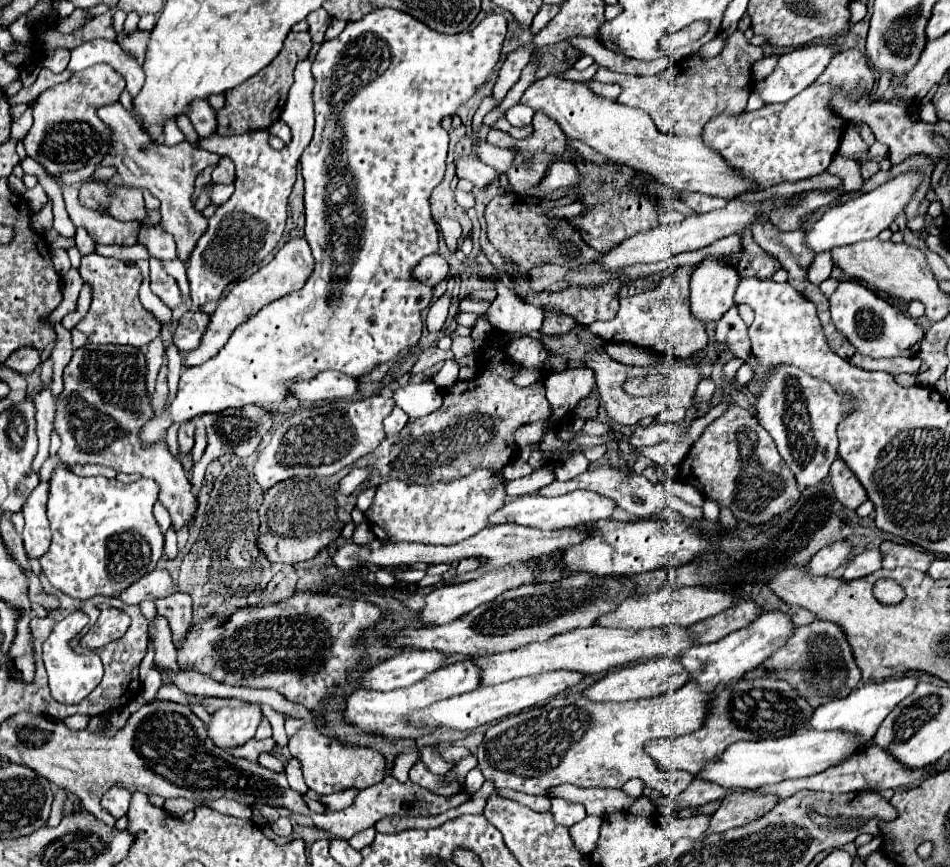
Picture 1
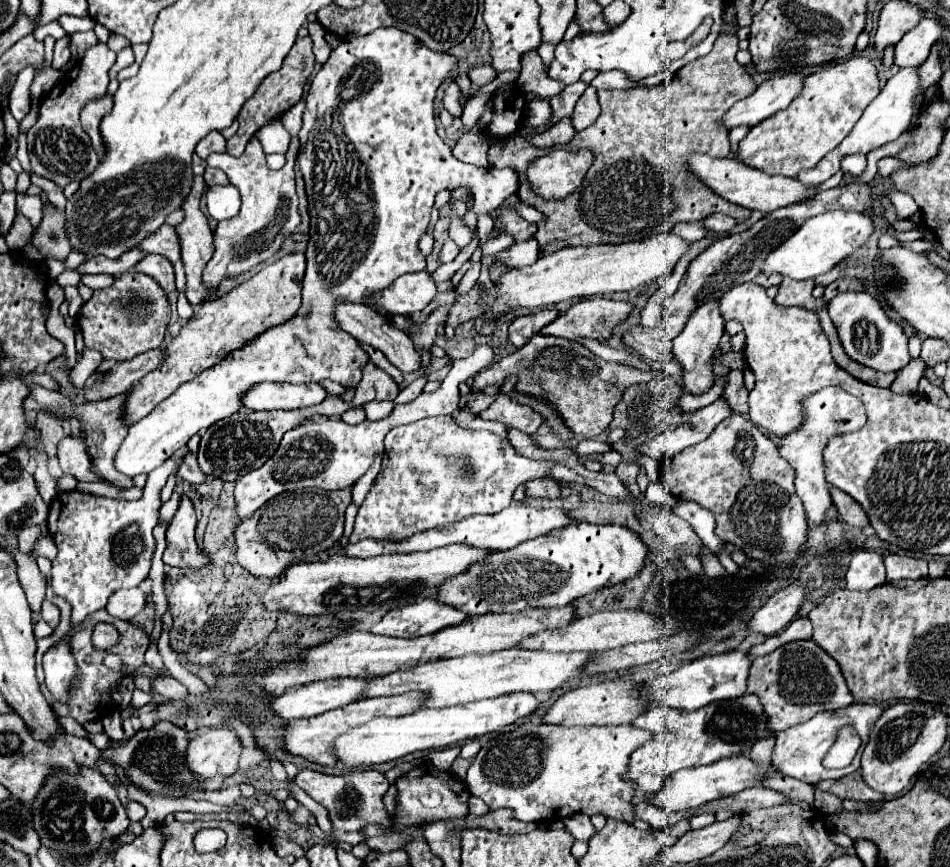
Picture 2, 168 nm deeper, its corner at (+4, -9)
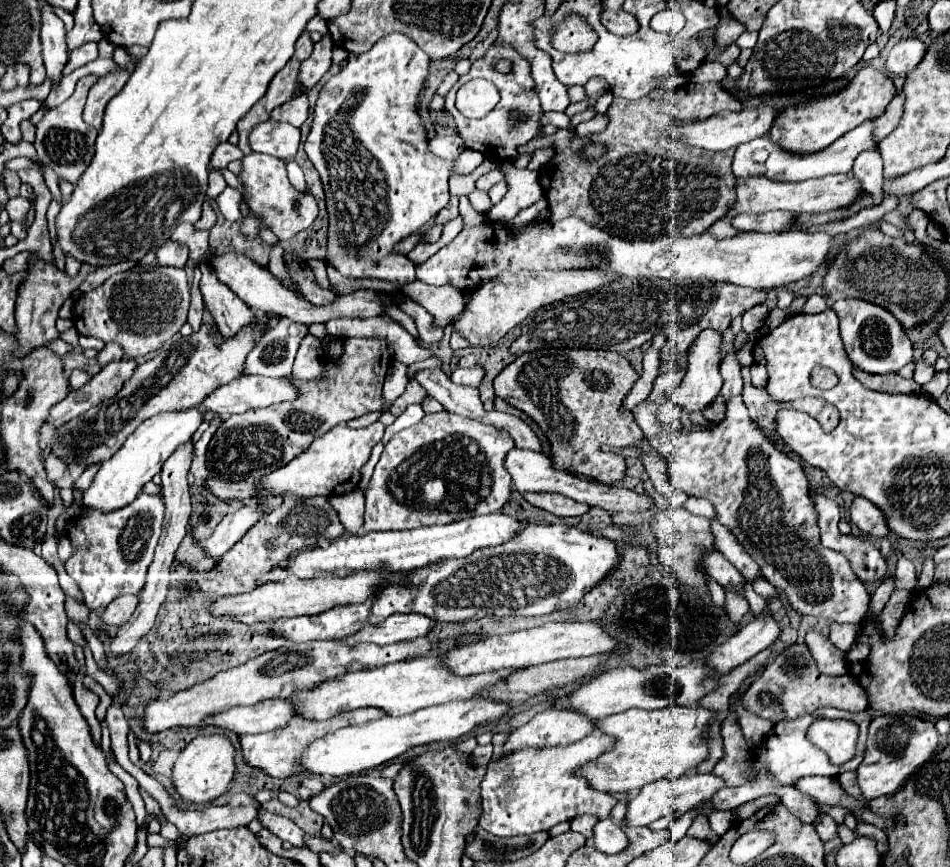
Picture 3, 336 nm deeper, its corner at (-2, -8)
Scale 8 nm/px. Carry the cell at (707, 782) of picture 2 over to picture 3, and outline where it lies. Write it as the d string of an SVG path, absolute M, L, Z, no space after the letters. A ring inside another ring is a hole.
M712 772L708 774L686 774L678 780L672 778L660 778L656 782L646 784L640 792L636 792L630 802L628 802L628 812L624 822L626 824L634 824L634 826L648 826L650 822L664 818L664 816L682 816L684 812L692 810L698 804L704 804L708 800L712 800L712 796L722 790L726 784L720 776L714 776Z

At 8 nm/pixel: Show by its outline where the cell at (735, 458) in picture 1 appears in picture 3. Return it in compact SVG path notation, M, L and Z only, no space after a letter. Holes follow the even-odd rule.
M740 396L738 400L726 402L726 418L720 424L712 424L710 428L698 432L672 430L666 426L662 434L650 440L650 446L668 460L672 486L688 496L706 498L714 504L720 524L724 524L736 536L746 552L750 552L750 556L758 562L762 576L766 576L766 580L776 588L782 588L788 604L798 614L820 616L840 624L860 624L864 620L870 606L870 592L854 576L846 556L820 544L816 508L810 498L810 484L804 476L802 464L794 456L782 452L764 434L764 430L748 416L748 408Z

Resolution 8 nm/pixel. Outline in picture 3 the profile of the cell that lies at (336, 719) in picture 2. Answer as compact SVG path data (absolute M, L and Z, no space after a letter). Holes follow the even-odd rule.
M360 708L360 710L354 710L354 712L344 712L342 716L336 716L336 718L330 718L330 720L308 720L308 718L302 718L298 716L296 720L290 720L288 726L284 728L276 728L276 730L270 730L270 732L262 732L262 734L244 734L240 738L240 744L242 744L242 752L244 752L244 760L266 772L268 776L272 778L286 778L294 772L298 772L302 766L300 766L300 758L304 754L304 750L318 738L322 738L326 732L332 732L332 730L338 730L342 726L348 726L348 724L362 724L366 720L374 720L374 718L382 718L386 716L384 710L380 708Z

